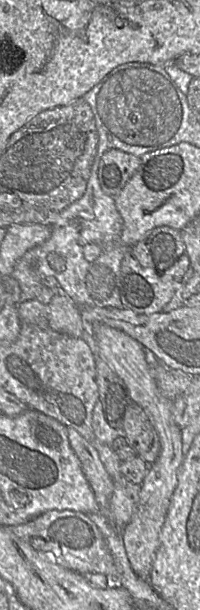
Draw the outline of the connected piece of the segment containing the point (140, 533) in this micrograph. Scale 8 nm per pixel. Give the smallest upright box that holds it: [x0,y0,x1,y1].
[93,324,184,579]

